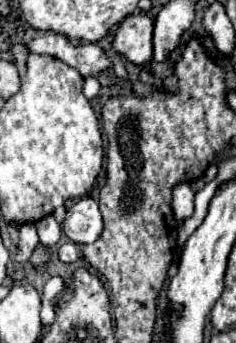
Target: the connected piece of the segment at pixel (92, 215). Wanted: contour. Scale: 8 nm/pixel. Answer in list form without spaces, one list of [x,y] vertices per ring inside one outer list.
[[[83,197],[73,207],[69,207],[63,221],[63,231],[71,241],[79,245],[97,241],[103,231],[103,219],[97,201],[93,201],[91,197]]]

